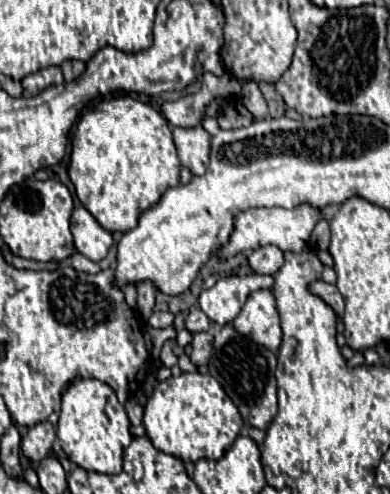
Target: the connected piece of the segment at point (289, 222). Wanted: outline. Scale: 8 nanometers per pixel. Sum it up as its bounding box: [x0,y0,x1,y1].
[220,203,324,259]

